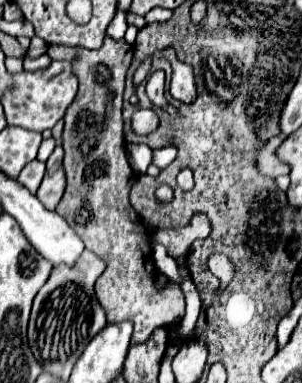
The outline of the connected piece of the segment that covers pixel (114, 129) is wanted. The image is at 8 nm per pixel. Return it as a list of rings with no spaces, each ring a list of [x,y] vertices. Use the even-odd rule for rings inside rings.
[[[106,37],[104,45],[96,51],[66,45],[48,47],[48,57],[52,61],[70,61],[80,81],[78,95],[64,115],[62,165],[66,173],[66,191],[56,213],[68,221],[86,249],[106,261],[106,271],[96,281],[96,297],[110,323],[134,323],[132,345],[138,345],[144,343],[156,327],[182,321],[185,299],[176,283],[164,289],[156,287],[156,267],[152,251],[146,245],[146,227],[128,201],[128,193],[137,176],[126,159],[120,109],[132,53],[134,49],[124,39],[114,41],[110,37]]]

